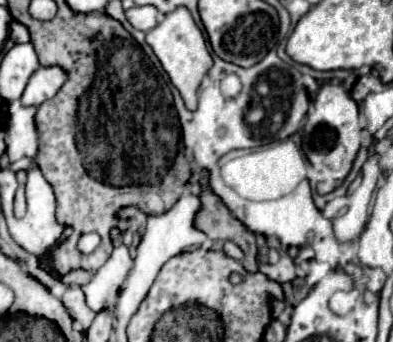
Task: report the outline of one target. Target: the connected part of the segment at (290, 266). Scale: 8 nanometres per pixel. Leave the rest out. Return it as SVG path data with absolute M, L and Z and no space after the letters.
M283 247L279 249L279 261L277 263L269 263L269 261L259 259L259 271L277 283L287 283L287 281L293 281L297 277L295 275L295 263Z

